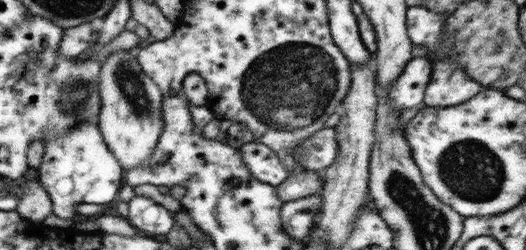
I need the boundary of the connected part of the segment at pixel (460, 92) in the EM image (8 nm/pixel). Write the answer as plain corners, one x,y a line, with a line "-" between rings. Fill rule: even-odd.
452,58
442,62
430,60
432,76
426,83
423,103
430,107
451,107
472,99
484,87
482,83
468,78
460,64

